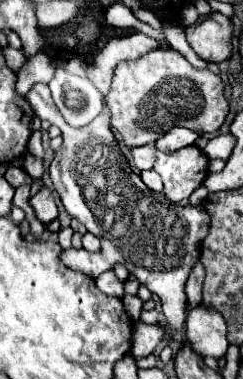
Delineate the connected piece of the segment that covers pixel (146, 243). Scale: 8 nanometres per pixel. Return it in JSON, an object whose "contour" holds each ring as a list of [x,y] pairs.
{"contour":[[[35,83],[25,99],[39,119],[47,119],[61,131],[63,143],[55,151],[55,157],[49,165],[49,177],[61,197],[63,207],[103,243],[101,253],[89,253],[85,249],[63,249],[59,259],[73,271],[91,277],[99,277],[115,263],[123,263],[129,273],[139,279],[139,283],[147,285],[149,291],[161,299],[167,328],[161,324],[148,325],[141,321],[133,326],[133,357],[145,357],[153,353],[153,349],[163,341],[165,335],[175,335],[185,325],[185,281],[193,265],[199,261],[199,245],[209,231],[209,215],[201,205],[199,209],[195,209],[191,205],[183,207],[171,203],[163,193],[151,191],[141,181],[141,177],[131,171],[113,137],[111,113],[107,107],[103,107],[101,115],[89,125],[75,129],[69,127],[59,113],[45,83]]]}

